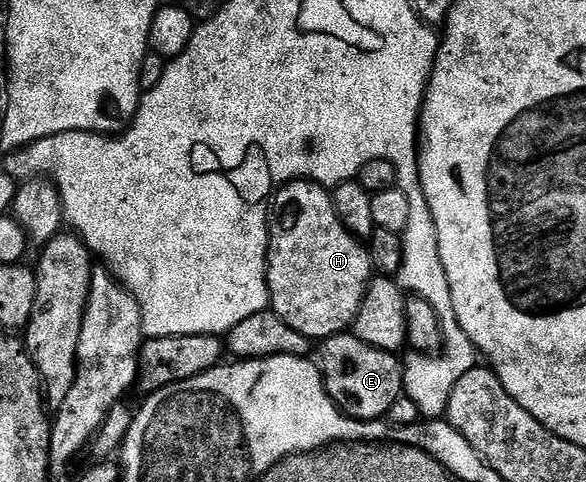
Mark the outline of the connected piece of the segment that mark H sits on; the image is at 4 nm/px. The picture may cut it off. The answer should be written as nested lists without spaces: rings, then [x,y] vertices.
[[[310,179],[288,182],[283,192],[289,200],[289,210],[281,221],[281,234],[275,237],[275,269],[281,272],[281,285],[293,292],[297,300],[297,313],[305,321],[313,324],[317,333],[336,335],[350,328],[357,320],[359,311],[369,294],[369,286],[375,277],[373,254],[365,250],[362,242],[349,227],[345,226],[337,214],[334,194]]]

